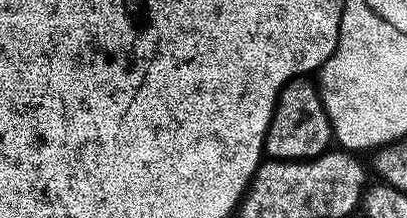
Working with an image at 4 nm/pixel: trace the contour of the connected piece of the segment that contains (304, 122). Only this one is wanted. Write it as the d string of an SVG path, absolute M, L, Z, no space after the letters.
M294 80L277 94L275 111L265 132L265 153L272 160L307 161L320 157L333 141L333 127L321 102L320 92L305 81L308 80Z

